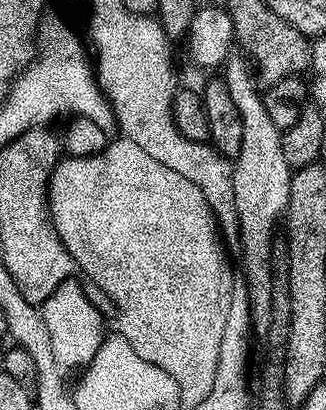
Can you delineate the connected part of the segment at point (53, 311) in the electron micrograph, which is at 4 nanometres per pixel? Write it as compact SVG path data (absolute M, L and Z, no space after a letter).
M74 276L63 281L45 302L41 303L40 311L50 335L51 352L57 371L70 374L72 370L79 371L89 365L105 340L106 320L90 303L83 283Z

